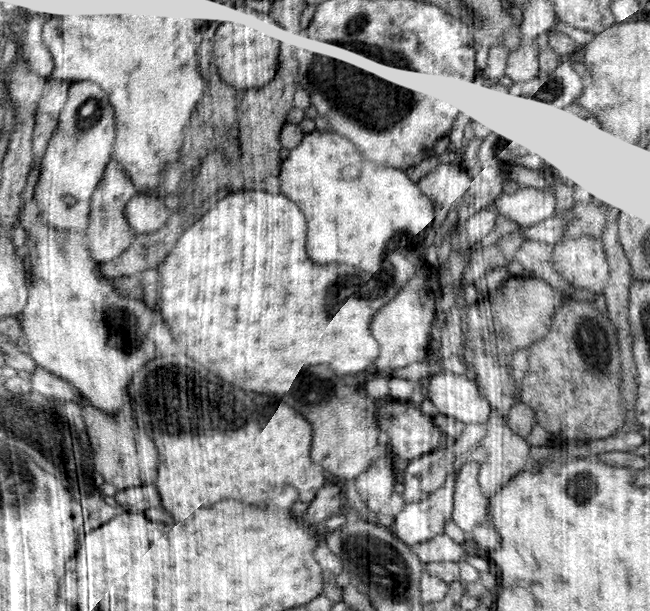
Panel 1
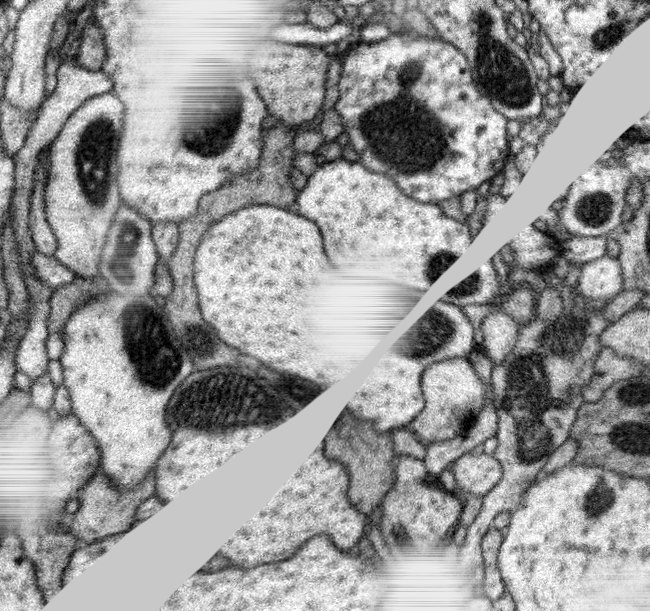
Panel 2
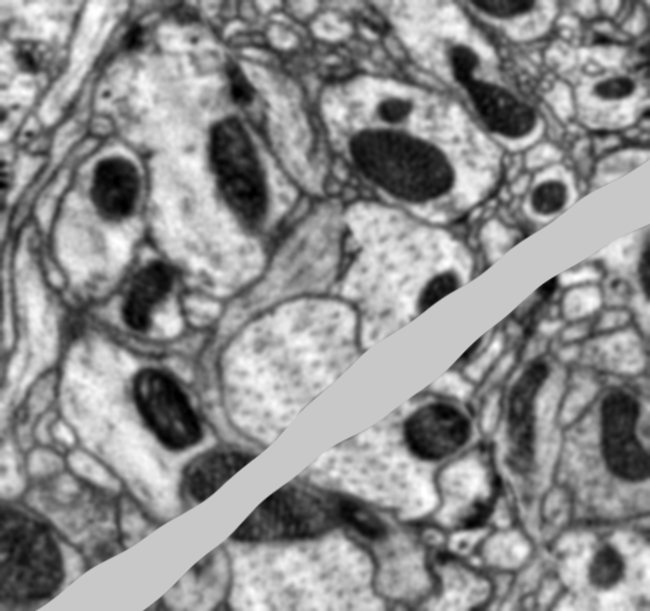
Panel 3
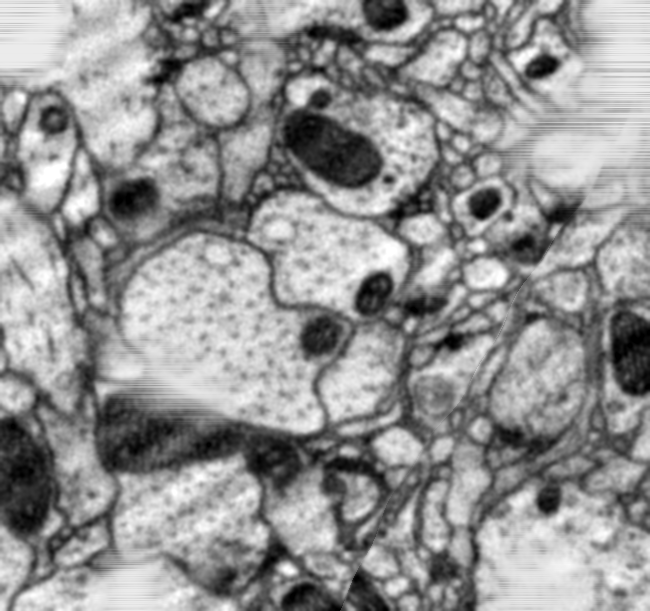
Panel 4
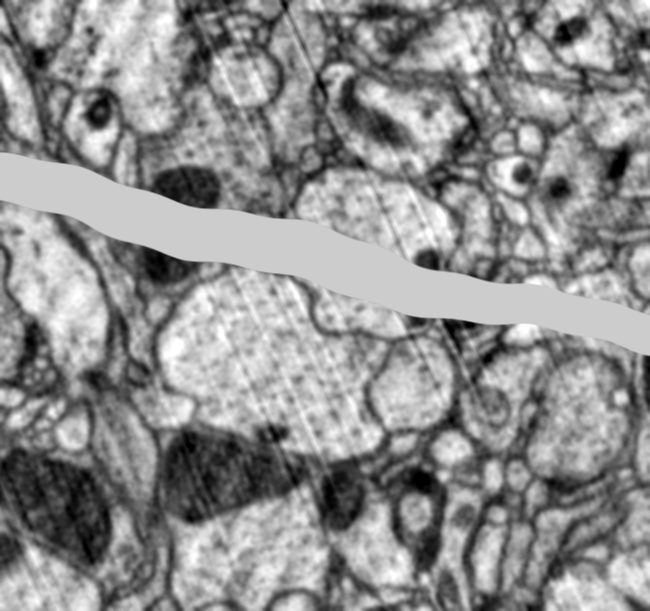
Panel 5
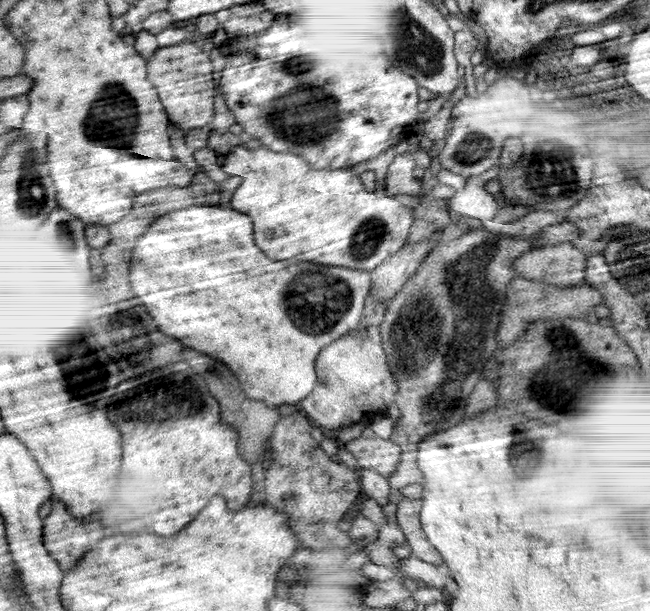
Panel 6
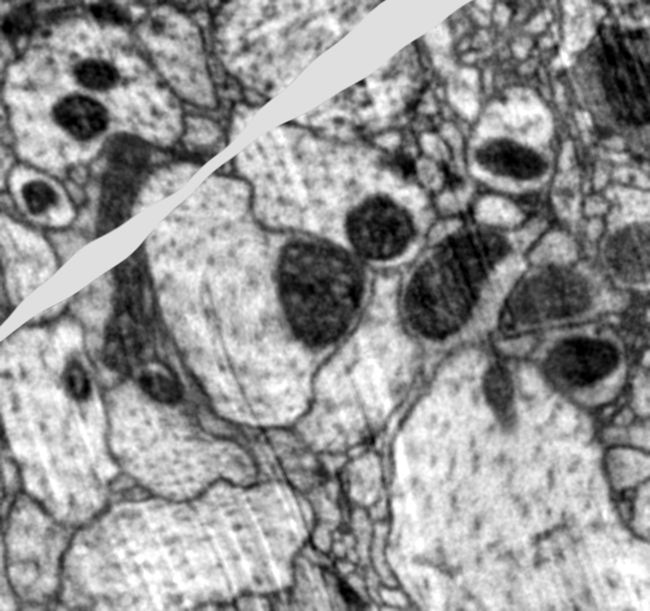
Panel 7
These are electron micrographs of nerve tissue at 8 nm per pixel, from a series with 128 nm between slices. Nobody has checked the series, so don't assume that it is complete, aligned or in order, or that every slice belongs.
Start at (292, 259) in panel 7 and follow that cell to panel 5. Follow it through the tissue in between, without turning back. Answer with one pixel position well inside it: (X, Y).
(243, 342)

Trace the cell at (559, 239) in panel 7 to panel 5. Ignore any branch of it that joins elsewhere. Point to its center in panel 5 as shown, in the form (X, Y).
(602, 293)

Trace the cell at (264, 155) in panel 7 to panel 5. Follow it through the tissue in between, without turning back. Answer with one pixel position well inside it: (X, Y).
(372, 228)

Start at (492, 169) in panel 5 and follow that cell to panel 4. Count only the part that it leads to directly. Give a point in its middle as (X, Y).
(475, 209)

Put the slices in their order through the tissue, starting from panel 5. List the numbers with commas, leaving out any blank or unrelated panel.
5, 4, 1, 3, 2, 6, 7

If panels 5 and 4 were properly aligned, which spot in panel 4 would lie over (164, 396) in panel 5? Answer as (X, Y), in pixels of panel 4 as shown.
(110, 356)

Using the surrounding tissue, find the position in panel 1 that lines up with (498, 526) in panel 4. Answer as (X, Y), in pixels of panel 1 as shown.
(530, 515)

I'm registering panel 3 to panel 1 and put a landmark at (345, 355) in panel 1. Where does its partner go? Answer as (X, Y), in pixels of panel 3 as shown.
(405, 505)

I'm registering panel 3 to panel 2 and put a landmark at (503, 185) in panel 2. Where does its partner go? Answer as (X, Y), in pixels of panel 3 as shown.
(504, 202)

